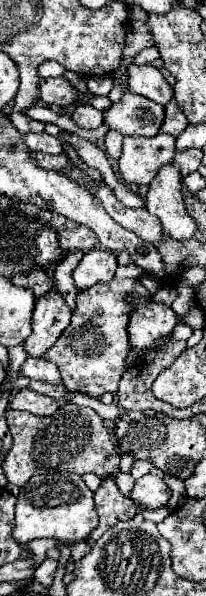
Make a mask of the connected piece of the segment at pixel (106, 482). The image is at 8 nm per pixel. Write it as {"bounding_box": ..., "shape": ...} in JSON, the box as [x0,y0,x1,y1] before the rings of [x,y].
{"bounding_box":[86,479,136,543],"shape":[[[102,479],[102,485],[98,487],[98,491],[94,493],[94,503],[96,503],[96,511],[100,517],[98,527],[88,535],[86,541],[94,543],[96,539],[100,539],[100,535],[116,525],[118,521],[128,521],[136,515],[136,505],[124,497],[118,489],[118,485],[114,483],[114,479]]]}

